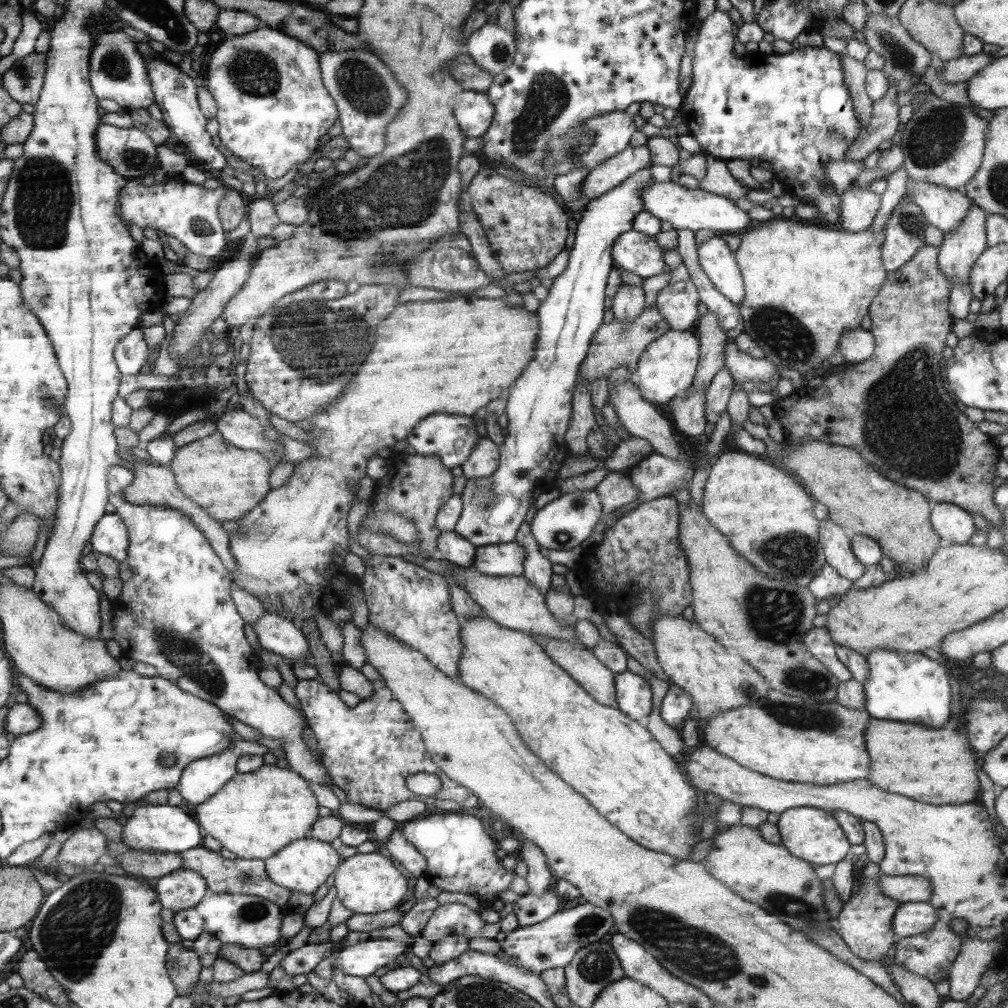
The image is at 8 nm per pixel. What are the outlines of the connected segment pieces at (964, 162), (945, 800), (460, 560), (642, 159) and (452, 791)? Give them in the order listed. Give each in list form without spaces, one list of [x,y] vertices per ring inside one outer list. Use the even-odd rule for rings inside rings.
[[[934,95],[928,103],[920,104],[918,109],[914,109],[914,116],[906,124],[906,130],[897,136],[897,140],[904,147],[903,167],[908,177],[914,181],[930,182],[930,185],[946,189],[962,190],[980,169],[988,130],[990,130],[988,121],[980,118],[972,109],[952,104]]]
[[[950,716],[946,728],[926,728],[922,724],[906,724],[894,720],[872,718],[865,731],[866,748],[874,760],[869,781],[912,800],[928,804],[972,803],[981,795],[978,764],[964,732],[964,716]],[[962,720],[962,732],[958,732]]]
[[[454,529],[448,532],[441,532],[436,548],[440,552],[439,557],[449,560],[452,564],[460,567],[473,566],[477,546],[474,546]]]
[[[648,146],[626,148],[621,154],[600,163],[598,168],[592,168],[586,180],[580,186],[583,198],[592,200],[613,190],[642,168],[651,166],[650,149]]]
[[[365,664],[360,671],[372,683],[373,695],[353,708],[346,706],[338,694],[326,684],[318,682],[318,678],[300,679],[293,688],[316,737],[317,751],[329,770],[333,784],[346,793],[346,800],[379,811],[388,810],[405,800],[421,800],[432,806],[438,800],[454,800],[464,808],[479,806],[477,795],[446,776],[432,759],[420,730],[382,675],[369,664]],[[419,772],[435,774],[440,778],[441,787],[436,794],[431,797],[419,795],[406,786],[407,778]]]

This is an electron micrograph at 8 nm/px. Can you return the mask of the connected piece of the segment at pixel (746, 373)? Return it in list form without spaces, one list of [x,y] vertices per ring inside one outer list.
[[[734,339],[725,350],[725,366],[729,368],[733,379],[741,385],[746,380],[775,383],[780,379],[777,367],[765,359],[757,359],[739,349]]]

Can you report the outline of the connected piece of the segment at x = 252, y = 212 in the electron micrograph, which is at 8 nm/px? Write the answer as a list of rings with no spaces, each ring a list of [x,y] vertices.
[[[268,196],[249,199],[246,216],[250,221],[251,232],[257,237],[271,236],[271,232],[281,223],[275,204]]]

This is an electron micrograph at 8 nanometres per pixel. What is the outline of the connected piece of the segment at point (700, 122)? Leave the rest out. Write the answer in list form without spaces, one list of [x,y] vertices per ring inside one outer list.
[[[715,10],[712,14],[704,17],[702,25],[698,33],[698,39],[695,42],[692,59],[692,83],[685,94],[685,103],[681,105],[679,110],[679,120],[686,124],[689,128],[689,133],[696,138],[702,151],[706,155],[714,156],[716,159],[742,159],[751,160],[756,158],[772,164],[774,169],[774,179],[778,179],[783,185],[785,185],[786,192],[788,194],[796,194],[804,203],[811,204],[816,210],[818,210],[818,220],[824,222],[824,224],[831,224],[831,226],[839,226],[840,213],[841,213],[841,196],[834,190],[826,190],[822,183],[825,179],[825,164],[831,160],[844,160],[850,144],[854,143],[861,137],[864,132],[861,129],[861,121],[858,120],[857,109],[854,105],[852,93],[849,91],[849,87],[845,84],[844,70],[842,65],[841,56],[838,53],[830,51],[828,48],[822,47],[810,47],[800,46],[798,49],[793,49],[788,54],[764,54],[764,76],[762,76],[762,62],[758,60],[738,60],[732,52],[732,46],[734,46],[734,22],[730,19],[729,13],[720,12]]]

